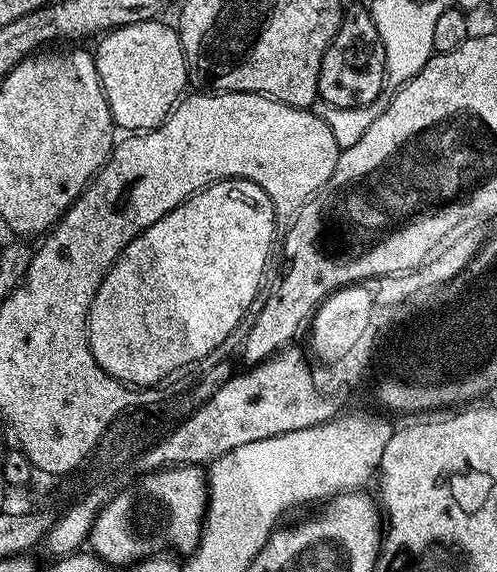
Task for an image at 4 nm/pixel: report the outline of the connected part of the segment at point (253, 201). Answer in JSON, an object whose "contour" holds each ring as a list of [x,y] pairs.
{"contour":[[[221,179],[220,182],[212,183],[204,190],[197,191],[185,203],[177,205],[173,211],[163,215],[157,223],[147,227],[138,238],[130,241],[130,245],[126,245],[124,252],[116,258],[114,266],[106,273],[88,310],[88,344],[92,346],[92,352],[101,369],[122,383],[135,385],[140,389],[148,389],[153,386],[151,383],[162,382],[167,375],[174,374],[179,367],[188,367],[191,363],[206,358],[211,351],[218,350],[235,333],[236,326],[244,319],[244,314],[248,310],[251,312],[257,302],[256,294],[260,291],[260,282],[263,281],[264,270],[268,267],[268,254],[272,251],[272,238],[275,237],[276,230],[278,230],[273,211],[272,198],[258,186],[256,181]]]}

